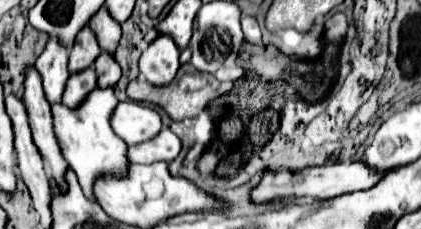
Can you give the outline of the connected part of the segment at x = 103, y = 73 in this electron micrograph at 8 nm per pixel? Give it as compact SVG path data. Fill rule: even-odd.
M101 52L101 56L93 62L93 68L97 70L97 86L109 88L115 86L121 78L121 66L117 64L115 56L109 52Z

